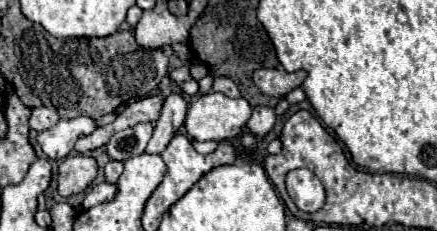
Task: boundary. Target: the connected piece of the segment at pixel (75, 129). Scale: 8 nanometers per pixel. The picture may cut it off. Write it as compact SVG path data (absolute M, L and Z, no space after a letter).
M79 116L79 118L71 118L71 120L59 120L57 126L39 132L37 142L39 142L39 146L47 158L63 160L73 150L77 138L91 134L95 128L97 128L95 120L91 120L87 116Z

